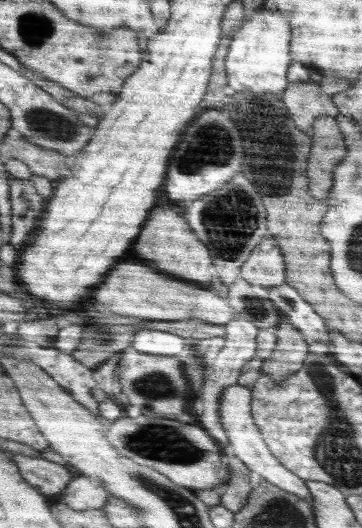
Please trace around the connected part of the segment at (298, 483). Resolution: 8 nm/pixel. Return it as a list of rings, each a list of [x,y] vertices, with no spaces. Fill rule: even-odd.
[[[233,384],[233,386],[227,386],[221,394],[221,400],[219,400],[219,418],[221,426],[224,428],[228,445],[224,452],[224,457],[235,456],[239,458],[247,469],[253,473],[253,475],[259,476],[263,479],[267,479],[284,491],[290,492],[292,495],[299,497],[300,499],[312,502],[312,496],[310,496],[309,489],[306,487],[304,480],[299,478],[296,474],[284,468],[273,456],[272,452],[268,449],[266,442],[260,435],[260,430],[256,427],[255,421],[251,416],[251,391],[243,385]]]

